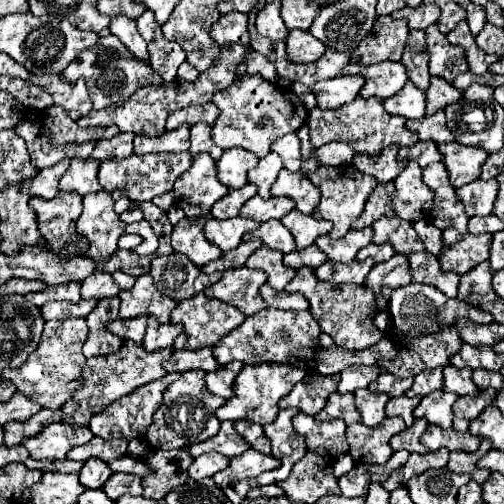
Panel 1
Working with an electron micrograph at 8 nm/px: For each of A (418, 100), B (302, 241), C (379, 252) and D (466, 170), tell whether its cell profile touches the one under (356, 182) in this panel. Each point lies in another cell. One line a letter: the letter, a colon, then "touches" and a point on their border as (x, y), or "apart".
A: apart
B: touches (324, 219)
C: apart
D: apart

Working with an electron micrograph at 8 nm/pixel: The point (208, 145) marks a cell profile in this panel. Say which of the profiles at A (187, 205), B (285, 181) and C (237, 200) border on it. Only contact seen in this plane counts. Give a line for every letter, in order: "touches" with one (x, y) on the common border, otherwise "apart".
A: touches (206, 153)
B: apart
C: apart

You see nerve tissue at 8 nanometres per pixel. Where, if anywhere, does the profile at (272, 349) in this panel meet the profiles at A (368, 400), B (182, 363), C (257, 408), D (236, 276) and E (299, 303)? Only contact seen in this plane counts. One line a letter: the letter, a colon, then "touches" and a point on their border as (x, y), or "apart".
A: apart
B: touches (214, 357)
C: touches (278, 363)
D: touches (256, 312)
E: touches (286, 309)

